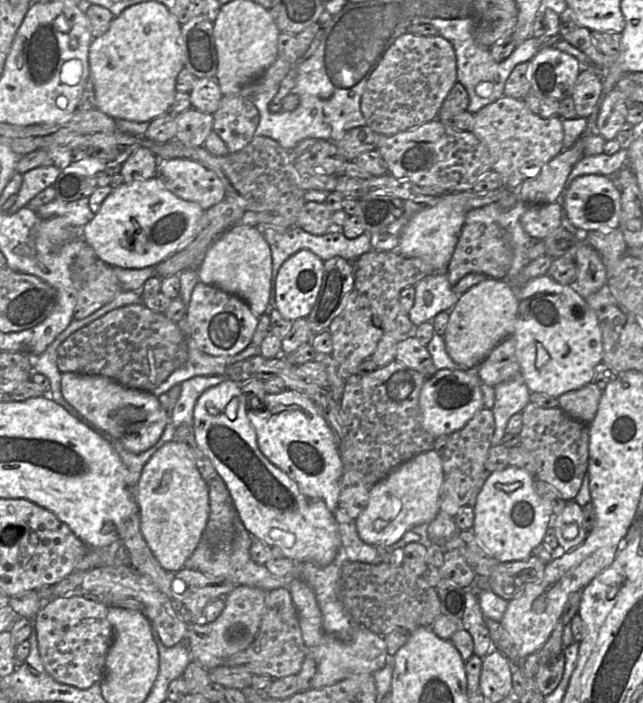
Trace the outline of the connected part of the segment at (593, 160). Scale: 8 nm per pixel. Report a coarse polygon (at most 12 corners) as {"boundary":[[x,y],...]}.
{"boundary":[[627,149],[613,155],[582,156],[571,170],[565,189],[579,176],[612,177],[626,166]]}

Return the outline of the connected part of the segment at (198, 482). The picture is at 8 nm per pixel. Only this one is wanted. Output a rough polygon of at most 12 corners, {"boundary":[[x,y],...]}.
{"boundary":[[170,441],[135,487],[142,535],[178,572],[208,523],[208,488]]}

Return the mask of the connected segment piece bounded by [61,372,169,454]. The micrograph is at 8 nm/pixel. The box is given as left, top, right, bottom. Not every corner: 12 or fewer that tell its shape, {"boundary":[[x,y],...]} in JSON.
{"boundary":[[62,373],[61,393],[134,454],[169,423],[152,392]]}

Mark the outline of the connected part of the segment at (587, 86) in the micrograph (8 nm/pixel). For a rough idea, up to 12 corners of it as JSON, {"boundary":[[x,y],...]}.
{"boundary":[[580,71],[570,95],[578,118],[587,118],[599,102],[600,74]]}

